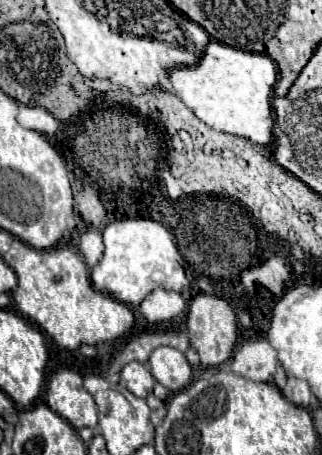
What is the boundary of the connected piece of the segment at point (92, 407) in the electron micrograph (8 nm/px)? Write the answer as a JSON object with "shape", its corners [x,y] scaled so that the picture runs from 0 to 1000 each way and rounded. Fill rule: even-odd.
{"shape":[[[180,813],[149,844],[149,892],[211,923],[236,945],[298,941],[304,901],[292,875],[261,857],[255,826],[230,813]]]}

